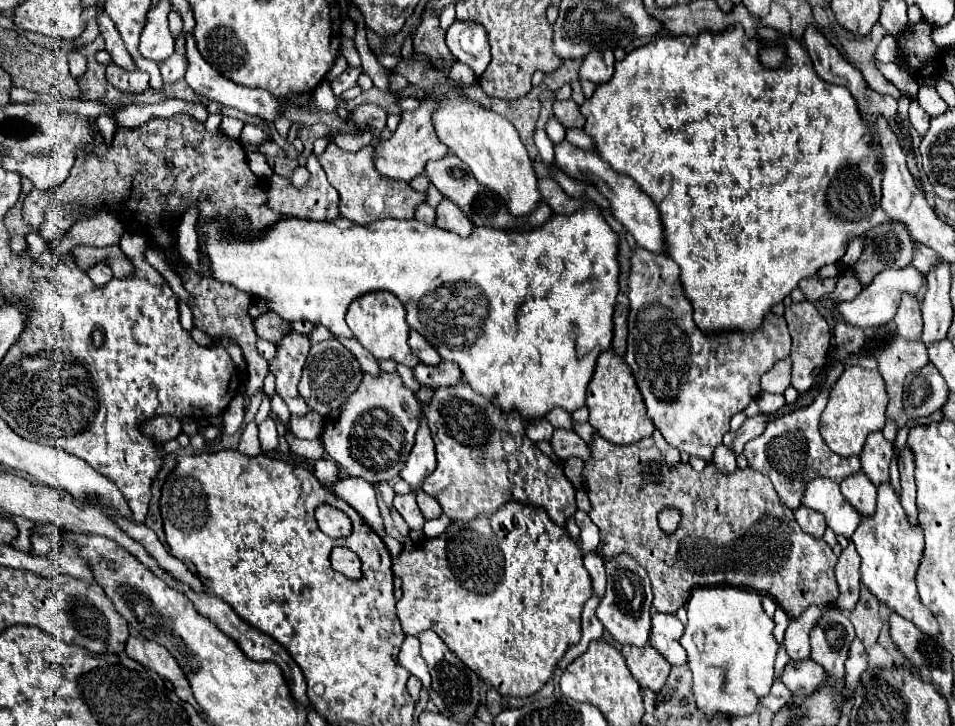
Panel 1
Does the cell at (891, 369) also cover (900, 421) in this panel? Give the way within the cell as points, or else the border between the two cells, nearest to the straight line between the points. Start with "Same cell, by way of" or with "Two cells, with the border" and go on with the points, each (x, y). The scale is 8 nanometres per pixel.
Same cell, by way of (894, 395)

